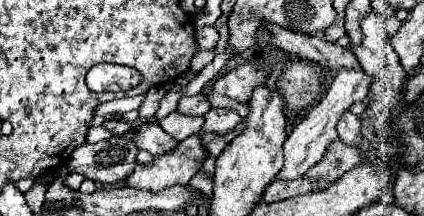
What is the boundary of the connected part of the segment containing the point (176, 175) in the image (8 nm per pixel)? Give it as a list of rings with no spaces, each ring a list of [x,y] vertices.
[[[193,135],[181,141],[177,151],[157,157],[151,167],[137,163],[137,169],[125,179],[125,183],[147,191],[163,191],[171,185],[187,185],[189,179],[201,169],[207,155],[209,153],[201,143],[201,137]]]

